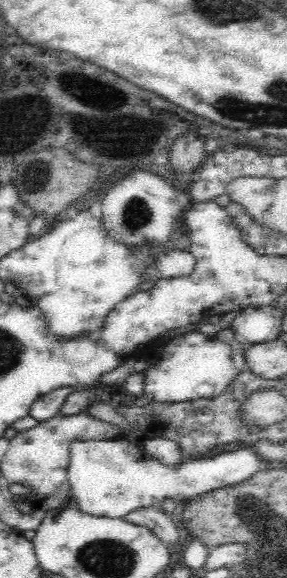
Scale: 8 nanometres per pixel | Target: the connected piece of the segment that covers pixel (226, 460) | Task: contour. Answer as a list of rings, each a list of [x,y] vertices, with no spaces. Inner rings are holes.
[[[125,438],[74,442],[70,448],[68,484],[78,510],[94,518],[122,518],[130,512],[158,506],[164,500],[192,498],[214,489],[240,484],[260,471],[263,460],[248,448],[224,452],[207,459],[185,459],[176,470],[140,451]]]

